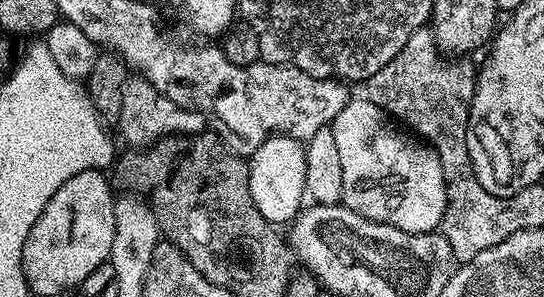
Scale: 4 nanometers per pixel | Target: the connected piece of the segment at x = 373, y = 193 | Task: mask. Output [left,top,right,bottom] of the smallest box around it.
[332,100,448,233]

